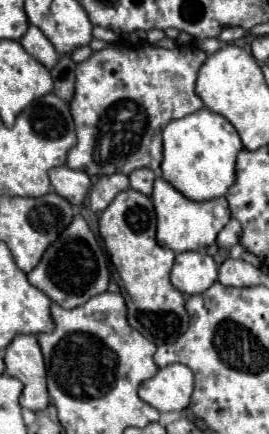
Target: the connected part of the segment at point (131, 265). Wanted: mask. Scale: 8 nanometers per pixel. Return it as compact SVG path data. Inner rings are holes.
M132 188L116 194L112 204L100 216L100 236L104 238L114 264L120 292L126 298L130 326L154 344L174 342L186 332L188 314L184 296L170 284L170 270L176 254L156 242L156 212L152 198Z

